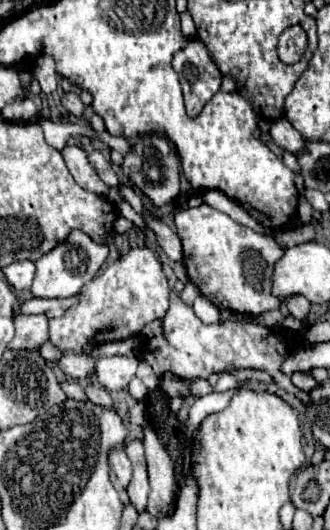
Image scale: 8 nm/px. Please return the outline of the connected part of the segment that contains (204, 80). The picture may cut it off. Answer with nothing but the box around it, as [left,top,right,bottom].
[172,39,222,117]

